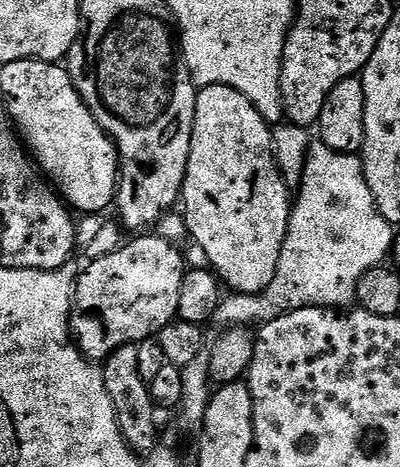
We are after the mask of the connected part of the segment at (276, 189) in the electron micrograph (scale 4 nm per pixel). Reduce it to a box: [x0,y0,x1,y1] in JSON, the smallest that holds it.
[181,86,293,293]

